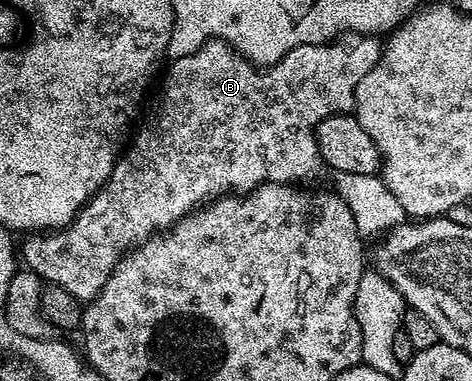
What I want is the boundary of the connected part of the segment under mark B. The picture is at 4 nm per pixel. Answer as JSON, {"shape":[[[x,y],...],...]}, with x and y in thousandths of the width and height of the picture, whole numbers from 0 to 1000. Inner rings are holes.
{"shape":[[[735,89],[725,100],[712,100],[691,115],[640,115],[608,134],[585,168],[570,168],[564,176],[542,173],[532,160],[521,157],[496,134],[485,115],[470,110],[441,110],[409,142],[398,147],[373,147],[360,160],[354,178],[354,202],[345,210],[345,234],[337,241],[337,265],[328,273],[328,286],[320,294],[320,307],[311,315],[311,328],[284,349],[282,365],[267,381],[265,396],[244,425],[244,444],[235,451],[235,470],[218,486],[216,496],[201,507],[197,522],[169,554],[167,564],[150,580],[146,596],[131,614],[68,617],[49,640],[49,672],[57,680],[55,701],[64,711],[76,714],[85,735],[108,751],[123,751],[146,761],[159,785],[169,793],[191,793],[201,774],[222,751],[227,722],[242,709],[248,685],[254,680],[256,659],[252,648],[261,640],[261,619],[309,622],[326,598],[354,604],[373,583],[388,575],[409,549],[428,538],[432,528],[449,512],[453,493],[481,493],[472,499],[496,499],[500,507],[517,507],[521,499],[547,493],[551,483],[568,478],[578,483],[606,483],[610,478],[642,478],[680,441],[676,417],[676,386],[667,381],[665,333],[691,304],[716,304],[735,299],[752,278],[752,231],[761,223],[765,205],[773,199],[788,168],[803,155],[807,134],[805,108],[794,108],[797,97],[786,89]],[[150,669],[167,672],[161,682],[150,682]]]}

